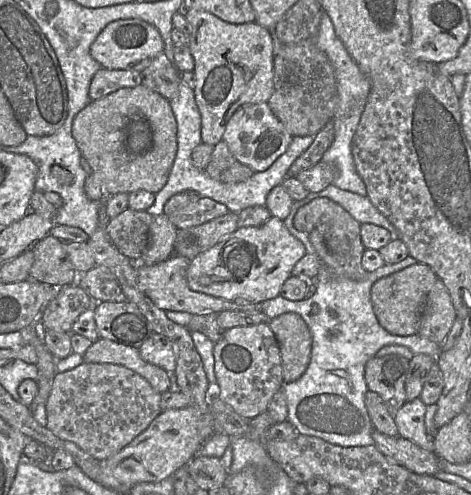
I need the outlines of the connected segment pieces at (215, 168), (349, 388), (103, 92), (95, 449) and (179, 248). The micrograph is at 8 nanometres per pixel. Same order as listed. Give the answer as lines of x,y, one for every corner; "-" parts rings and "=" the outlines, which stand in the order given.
223,139
214,145
211,159
205,171
212,179
221,183
243,182
254,173
251,168
240,163
231,154
=
408,255
398,263
384,264
379,269
368,273
364,280
353,281
334,275
331,269
323,266
319,259
320,269
315,278
316,291
312,297
306,297
301,301
290,301
277,296
261,303
261,312
269,320
285,313
300,315
312,335
311,360
307,370
297,381
283,384
288,409
287,421
294,425
300,434
315,436
342,447
370,446
374,444
372,438
374,428
365,405
365,395
368,391
364,377
365,365
380,350
381,345
387,342
396,343
396,338
399,336
387,332
379,324
372,307
371,289
377,280
417,262
415,258
=
101,68
91,80
89,97
91,101
95,101
119,89
132,88
141,84
141,73
136,70
=
83,362
71,370
55,375
45,405
46,427
57,437
75,443
98,460
104,460
119,452
148,428
161,412
161,396
145,378
125,366
=
229,211
199,226
180,229
175,241
175,254
191,261
237,228
238,214

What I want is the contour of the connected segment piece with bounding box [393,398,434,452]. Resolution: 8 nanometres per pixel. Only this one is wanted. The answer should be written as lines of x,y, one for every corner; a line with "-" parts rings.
419,399
406,401
394,416
398,436
410,440
426,451
433,452
433,436
425,425
426,405

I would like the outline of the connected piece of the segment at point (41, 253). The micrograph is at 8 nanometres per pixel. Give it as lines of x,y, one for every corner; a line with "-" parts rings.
51,235
36,242
31,250
35,261
30,279
53,287
74,284
80,275
71,263
64,242

